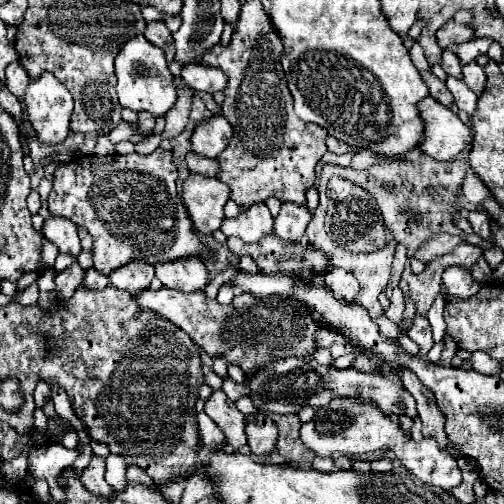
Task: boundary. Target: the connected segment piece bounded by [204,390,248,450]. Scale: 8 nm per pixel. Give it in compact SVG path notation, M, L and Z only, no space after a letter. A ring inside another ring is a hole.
M220 390L220 392L212 392L210 400L206 400L206 408L204 412L216 422L216 426L224 432L226 442L238 450L240 446L246 444L246 432L244 432L244 424L246 424L246 416L234 406L232 400L228 400L228 396Z

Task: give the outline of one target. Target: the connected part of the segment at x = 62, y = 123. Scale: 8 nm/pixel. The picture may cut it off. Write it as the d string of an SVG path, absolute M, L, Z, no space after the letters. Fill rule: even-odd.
M44 72L40 80L28 82L24 108L40 142L62 144L66 140L74 102L68 88L56 76Z

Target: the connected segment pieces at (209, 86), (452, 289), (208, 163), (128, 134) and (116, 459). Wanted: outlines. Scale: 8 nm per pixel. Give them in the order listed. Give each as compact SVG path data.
M186 64L182 68L182 80L198 90L198 92L220 92L226 88L228 76L224 76L224 72L220 68L212 68L212 66L202 66L202 64Z
M460 266L448 268L442 278L444 278L444 292L452 296L460 296L460 298L476 296L476 292L480 292L480 288L484 286L482 282L476 282L472 278L470 270L460 268Z
M190 152L186 154L186 164L190 168L190 172L194 174L202 174L202 176L208 176L208 178L216 178L218 176L218 160L210 160L210 158L204 158L196 152Z
M120 122L120 124L108 134L108 138L110 138L110 142L118 144L118 142L122 142L122 140L130 140L130 138L136 136L136 134L138 134L136 128L132 128L132 126L126 124L126 122Z
M110 454L106 458L106 482L114 490L124 492L124 486L128 484L128 480L126 480L126 464L124 464L124 458L122 456Z

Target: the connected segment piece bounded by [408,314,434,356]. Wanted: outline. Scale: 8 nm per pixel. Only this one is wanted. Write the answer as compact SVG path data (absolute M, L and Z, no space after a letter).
M414 316L414 324L412 328L408 330L408 336L418 344L420 348L420 356L426 356L430 352L430 348L434 346L434 340L432 340L432 330L430 330L430 324L426 318L422 316Z

